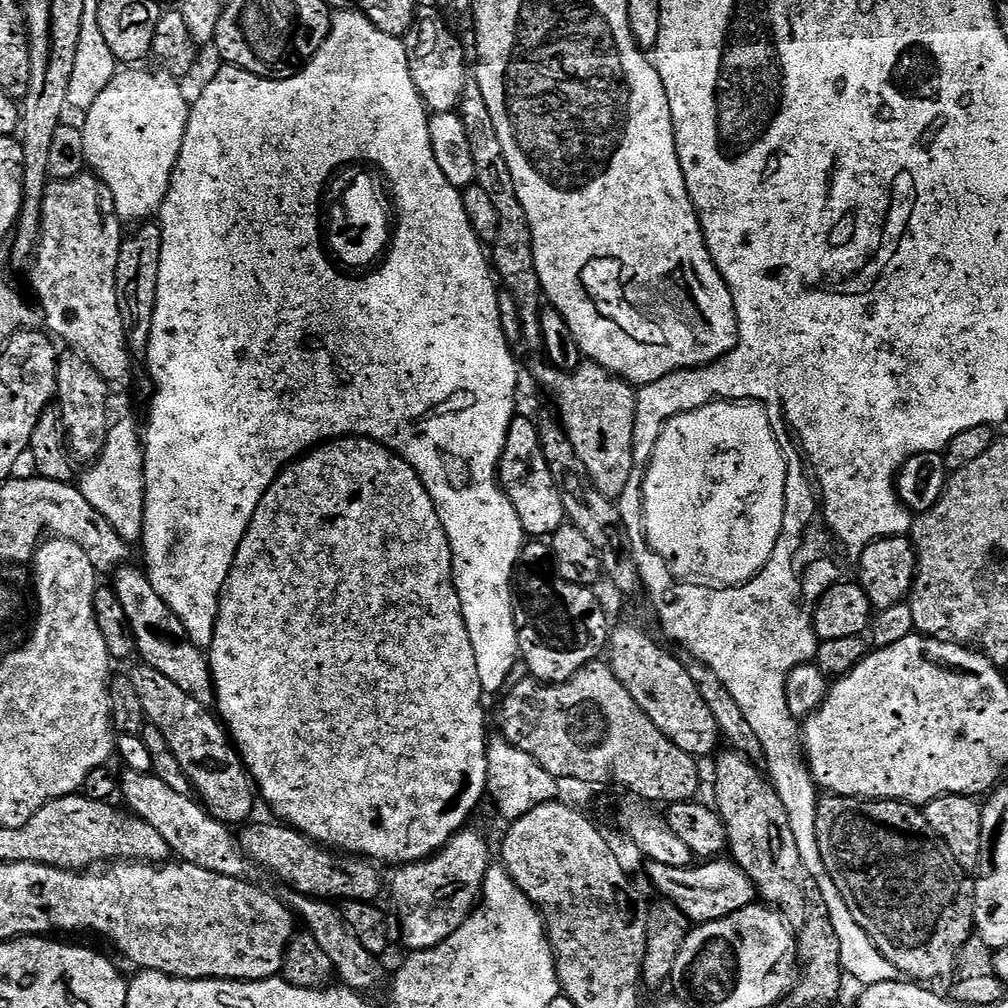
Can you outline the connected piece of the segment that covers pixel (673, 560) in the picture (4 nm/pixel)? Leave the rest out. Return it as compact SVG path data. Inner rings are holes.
M717 400L714 404L707 404L698 410L690 410L681 416L675 416L672 421L664 426L662 434L658 438L658 446L654 446L654 454L652 460L648 463L648 473L644 479L644 525L646 526L646 538L648 544L658 554L662 554L662 558L667 562L668 567L671 568L673 574L684 582L703 582L709 586L739 586L747 584L761 572L770 562L770 558L774 554L774 546L778 546L778 538L784 529L784 503L786 502L786 482L790 479L790 472L788 472L788 464L790 465L789 457L784 451L784 447L778 442L775 430L772 429L772 423L768 417L768 409L765 405L759 402L741 402L738 400Z

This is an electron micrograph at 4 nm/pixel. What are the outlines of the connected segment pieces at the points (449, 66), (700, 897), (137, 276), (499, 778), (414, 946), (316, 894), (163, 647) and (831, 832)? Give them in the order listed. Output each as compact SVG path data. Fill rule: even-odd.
M417 7L416 23L402 37L406 58L410 62L410 78L414 78L414 86L418 86L418 94L432 114L456 112L464 91L470 87L470 64L468 68L464 61L464 48L460 45L459 38L452 36L448 29L443 16L445 13L437 8Z
M712 858L701 868L697 866L662 866L649 863L648 876L656 883L659 895L670 901L693 924L709 924L726 918L743 907L757 903L758 893L754 882L728 858Z
M154 222L139 225L132 236L121 241L118 269L115 271L119 313L122 314L128 348L135 357L143 357L148 350L153 330L154 308L157 304L158 268L163 264L163 229Z
M499 732L488 741L488 789L489 795L496 800L499 812L511 822L520 820L530 810L540 805L553 803L559 796L561 783L549 771L530 757L525 751L518 750Z
M461 830L453 836L450 843L444 847L441 851L437 852L435 856L419 863L419 864L410 864L399 869L400 877L396 880L396 885L393 886L392 892L396 895L396 900L400 903L400 924L398 920L398 932L404 935L404 944L408 947L407 951L409 953L413 952L425 952L430 950L434 946L438 946L442 942L446 942L446 938L450 938L455 934L455 932L463 926L468 919L471 918L473 912L476 910L477 904L480 903L484 895L484 879L488 873L488 869L493 867L494 860L492 860L492 852L488 849L488 844L484 841L484 836L480 832L468 832L469 830Z
M283 822L256 823L249 823L239 833L241 850L253 865L261 864L266 871L273 872L282 883L289 884L292 892L301 892L304 896L329 902L379 901L384 880L380 877L381 869L373 861L318 844Z
M125 566L115 573L114 587L118 600L126 609L126 616L130 618L132 633L136 639L136 651L139 659L147 667L158 670L158 674L166 674L174 686L182 686L190 698L198 702L211 705L214 700L214 685L212 683L212 665L208 663L205 649L198 647L188 639L184 624L162 602L162 598L154 590L143 571L133 566Z
M824 794L820 797L820 805L818 806L818 846L822 850L822 858L826 862L829 874L834 878L834 882L838 886L838 890L842 894L842 898L846 898L846 906L850 906L850 914L854 914L854 920L858 922L858 926L862 926L862 930L866 930L866 934L878 946L878 950L893 966L905 977L911 978L916 982L932 982L928 980L940 980L943 976L948 976L956 968L956 959L960 956L960 951L968 944L968 939L973 939L974 925L976 923L976 880L960 865L958 858L954 858L954 854L950 850L950 846L943 838L936 833L934 826L930 826L930 822L926 822L923 811L915 804L903 804L900 800L855 800L853 796L833 796Z

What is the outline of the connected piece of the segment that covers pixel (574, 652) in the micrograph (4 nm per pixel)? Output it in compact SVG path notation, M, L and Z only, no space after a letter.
M525 550L520 554L520 563L516 565L516 574L514 577L514 603L516 606L516 629L520 632L518 634L518 642L520 643L520 655L522 657L522 664L528 667L527 675L531 679L538 680L542 684L564 684L570 678L574 678L574 674L578 674L578 670L582 670L587 664L599 661L605 655L606 649L610 644L610 623L608 624L608 616L604 613L604 608L600 605L600 600L595 595L597 594L593 589L583 588L577 584L566 582L553 567L553 558L551 551L544 550L544 552L532 552Z

